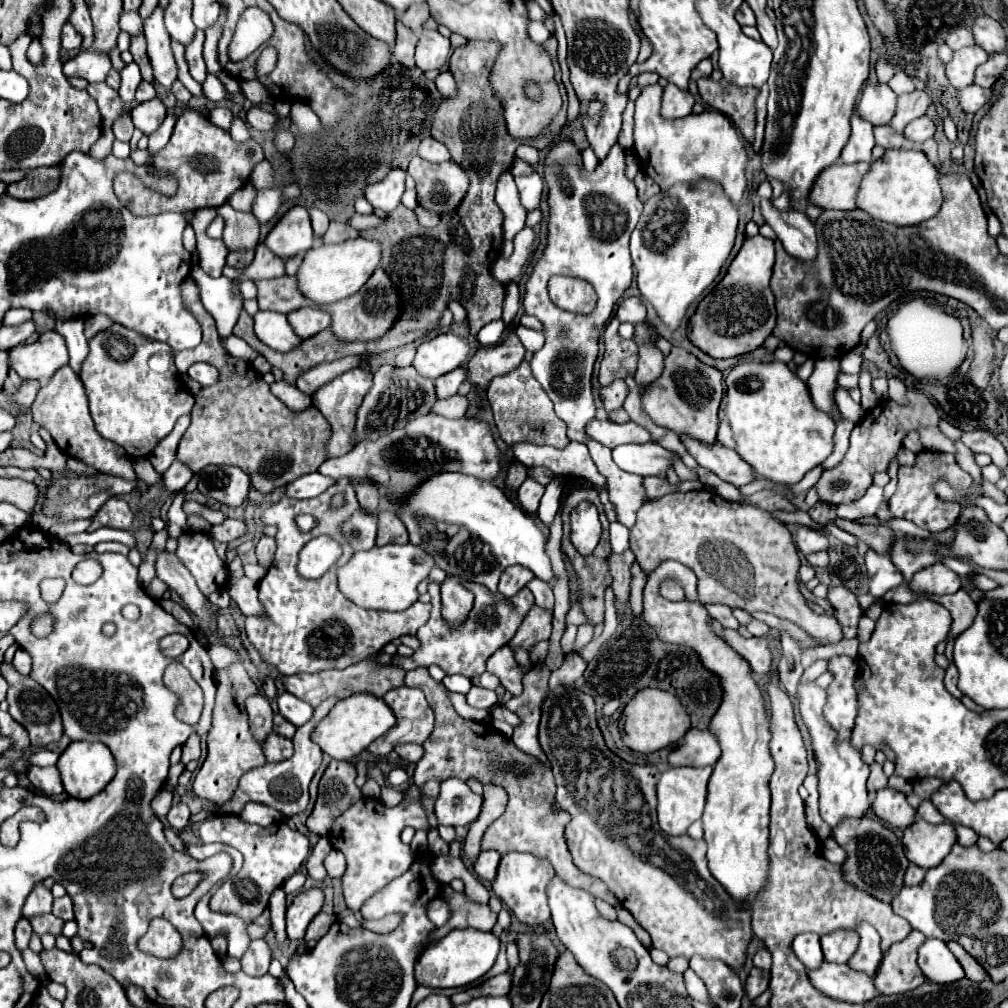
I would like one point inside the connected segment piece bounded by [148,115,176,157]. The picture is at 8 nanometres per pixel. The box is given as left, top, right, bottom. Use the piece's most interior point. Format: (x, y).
(158, 139)

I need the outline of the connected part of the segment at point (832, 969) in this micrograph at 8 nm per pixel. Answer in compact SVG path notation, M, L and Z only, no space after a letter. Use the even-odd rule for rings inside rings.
M824 963L820 969L808 971L808 977L818 991L838 1001L864 1005L866 1001L878 997L872 979L866 973L854 971L848 965Z

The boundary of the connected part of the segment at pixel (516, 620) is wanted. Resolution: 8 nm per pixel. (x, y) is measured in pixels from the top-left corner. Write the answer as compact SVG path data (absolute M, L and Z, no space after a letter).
M430 581L428 583L428 593L432 597L432 615L428 619L428 623L424 627L418 629L416 637L420 641L420 647L416 649L416 653L412 657L400 657L396 655L392 659L392 665L398 665L406 671L416 669L416 667L428 667L432 663L440 665L448 675L452 673L462 673L466 677L474 677L486 671L486 661L488 657L500 649L502 645L508 645L508 641L514 637L516 629L520 627L522 619L528 615L528 611L534 607L534 597L532 593L524 587L520 589L512 599L506 601L496 601L494 593L490 593L488 589L484 589L484 585L480 583L464 583L466 587L472 589L474 593L474 607L470 611L470 617L464 621L464 625L460 629L450 629L440 615L440 591L438 591L438 583Z

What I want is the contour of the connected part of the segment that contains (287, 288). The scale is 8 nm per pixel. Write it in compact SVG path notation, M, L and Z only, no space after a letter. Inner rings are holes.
M278 277L278 279L264 279L264 281L254 281L258 289L258 305L260 309L268 311L278 311L278 313L290 313L300 307L314 307L312 301L304 299L302 293L296 289L296 279L294 277Z

